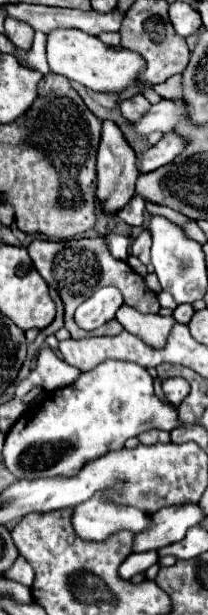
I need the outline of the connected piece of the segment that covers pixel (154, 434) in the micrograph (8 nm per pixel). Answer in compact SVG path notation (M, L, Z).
M147 430L143 434L139 434L139 440L143 444L157 444L157 442L169 442L169 432L165 430Z

